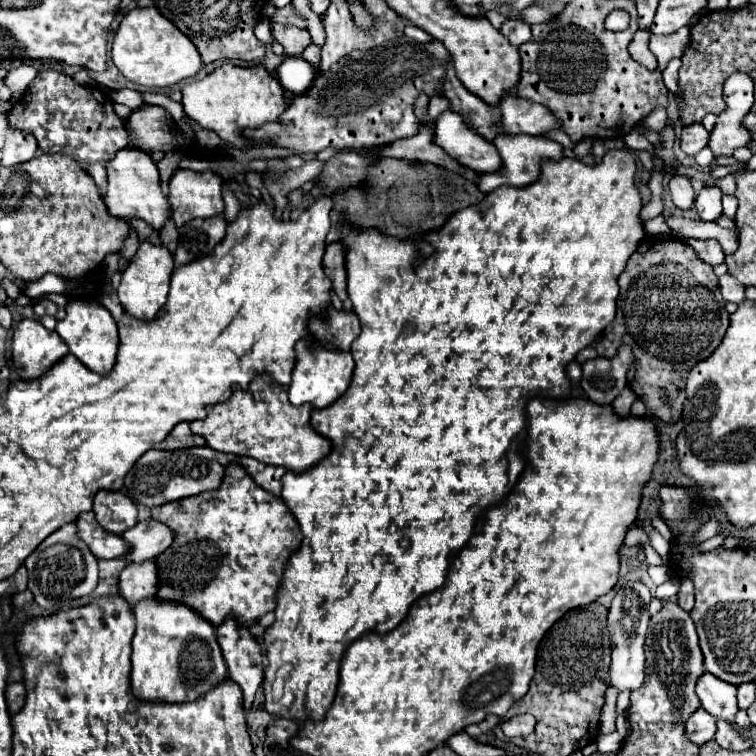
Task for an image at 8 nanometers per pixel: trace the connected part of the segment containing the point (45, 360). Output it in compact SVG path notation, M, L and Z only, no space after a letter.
M24 318L16 324L12 334L12 366L22 380L44 376L66 354L66 342L54 330L46 330L38 320Z

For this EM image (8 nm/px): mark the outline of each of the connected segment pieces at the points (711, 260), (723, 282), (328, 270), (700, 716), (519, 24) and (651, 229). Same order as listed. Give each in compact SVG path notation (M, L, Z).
M688 238L686 240L694 252L698 254L698 258L710 266L718 266L724 262L724 252L720 248L720 244L716 240L694 240L694 238Z
M730 274L722 276L722 278L718 280L718 286L720 286L720 292L722 292L722 296L724 296L726 302L742 304L742 302L746 300L746 296L744 296L744 286L742 286L736 278L732 278Z
M340 242L326 246L322 266L324 266L324 274L332 280L332 288L338 294L338 298L346 300L348 298L348 294L346 294L346 268L344 268L344 250L342 250Z
M698 708L686 722L686 736L698 746L710 742L714 738L714 732L716 732L716 718L704 708Z
M506 20L502 26L500 26L500 32L508 38L508 42L512 46L520 46L524 42L530 40L530 26L524 24L522 20Z
M656 216L644 224L644 230L648 234L670 234L670 226L664 216Z

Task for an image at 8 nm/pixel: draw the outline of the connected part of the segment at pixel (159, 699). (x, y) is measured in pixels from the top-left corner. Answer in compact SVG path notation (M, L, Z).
M150 598L150 602L138 602L138 606L134 606L134 618L136 632L132 638L130 688L138 700L156 704L190 704L228 678L228 668L222 658L214 626L202 620L188 606L178 606L174 602L154 602L154 598Z

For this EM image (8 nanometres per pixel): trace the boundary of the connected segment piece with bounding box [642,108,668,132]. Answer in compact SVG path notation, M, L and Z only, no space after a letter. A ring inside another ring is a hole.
M658 108L658 110L654 110L654 114L650 114L646 120L642 120L642 124L646 124L646 126L650 126L652 130L662 130L664 126L666 126L666 120L668 120L668 116L666 116L666 110L664 108Z

